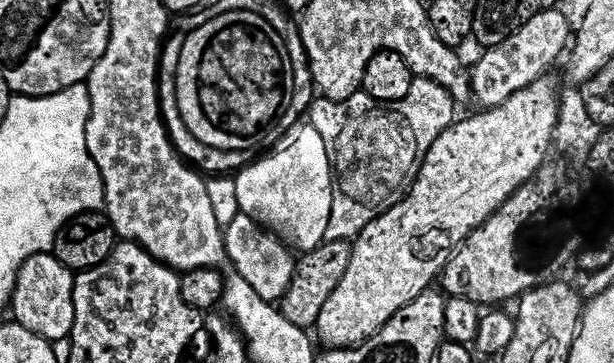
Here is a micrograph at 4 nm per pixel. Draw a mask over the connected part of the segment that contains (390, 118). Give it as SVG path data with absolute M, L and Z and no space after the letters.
M424 78L414 79L411 94L399 102L379 102L363 90L346 100L314 99L307 120L323 137L334 178L326 240L356 240L375 218L407 195L417 181L421 161L435 146L439 134L455 123L453 110L452 95L442 85Z

